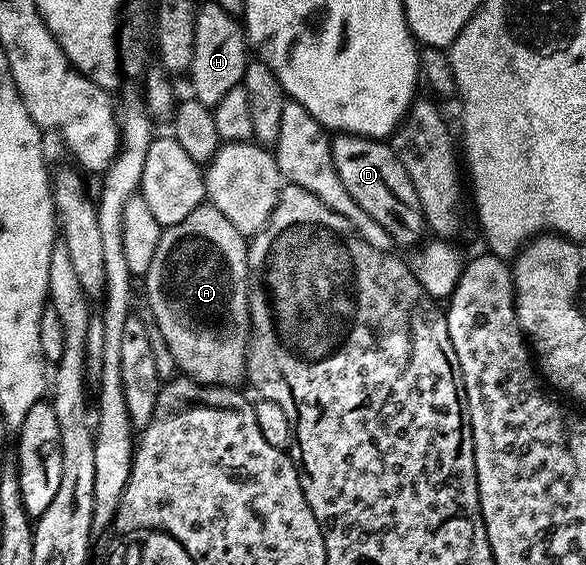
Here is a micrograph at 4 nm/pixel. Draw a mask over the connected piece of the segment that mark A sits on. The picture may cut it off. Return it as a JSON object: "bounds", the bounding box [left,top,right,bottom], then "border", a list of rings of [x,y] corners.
{"bounds":[142,203,252,386],"border":[[[211,203],[199,205],[194,211],[190,211],[190,215],[186,215],[186,219],[182,219],[182,223],[174,223],[161,232],[158,251],[154,251],[150,271],[143,274],[142,281],[144,281],[145,291],[148,292],[146,306],[153,313],[153,319],[156,321],[158,330],[162,331],[162,336],[166,339],[167,346],[170,347],[177,370],[191,381],[197,381],[199,385],[239,386],[241,384],[239,381],[243,382],[248,372],[248,346],[252,324],[248,314],[250,274],[248,271],[248,241],[245,234],[240,233],[238,227],[234,227],[234,223],[230,223],[230,219],[226,219],[226,215],[222,215],[222,211],[218,211],[218,207],[214,207]]]}

